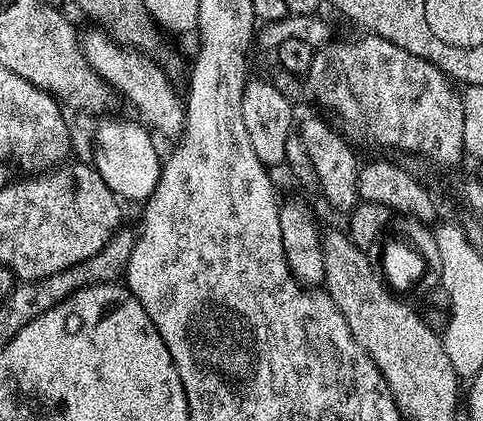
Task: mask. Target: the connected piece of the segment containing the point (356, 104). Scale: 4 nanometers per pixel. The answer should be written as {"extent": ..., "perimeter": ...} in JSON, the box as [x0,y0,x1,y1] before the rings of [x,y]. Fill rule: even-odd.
{"extent":[308,33,464,167],"perimeter":[[[369,33],[358,34],[362,35],[356,36],[355,39],[342,39],[339,43],[337,41],[331,41],[315,50],[308,76],[310,91],[314,94],[315,101],[324,110],[331,111],[342,122],[340,124],[341,130],[351,140],[357,141],[359,139],[360,142],[367,143],[370,147],[391,147],[394,151],[411,151],[414,155],[427,155],[428,158],[435,159],[442,167],[450,167],[453,163],[458,163],[461,159],[464,159],[462,149],[464,145],[464,105],[462,104],[462,96],[459,88],[455,86],[450,76],[445,75],[439,67],[432,65],[427,59],[421,59],[404,49],[400,49],[400,45],[392,45],[392,41],[388,41],[384,37]]]}

